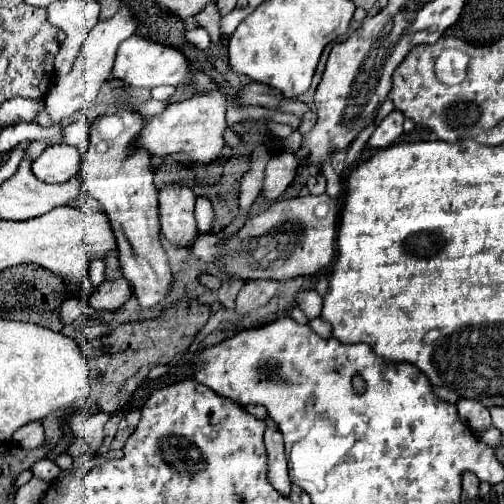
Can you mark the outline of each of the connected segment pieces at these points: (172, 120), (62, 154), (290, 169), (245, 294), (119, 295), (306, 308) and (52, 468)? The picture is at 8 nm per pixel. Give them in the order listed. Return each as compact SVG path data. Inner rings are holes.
M210 91L202 95L194 95L190 99L168 105L160 115L154 115L144 121L144 127L136 141L134 149L144 149L150 155L172 155L184 151L192 157L194 163L206 165L212 163L224 147L222 133L226 129L226 99L220 91Z
M52 145L34 163L32 173L46 183L62 183L80 171L82 157L76 147Z
M292 153L274 155L266 165L260 195L266 197L268 201L276 201L284 193L284 189L294 181L296 167L298 167L298 163Z
M246 281L236 299L236 313L246 315L252 309L266 305L276 295L276 289L278 289L276 281Z
M120 275L120 277L114 279L114 281L104 281L104 283L96 289L96 293L94 293L90 305L92 305L92 309L96 309L96 311L116 311L116 309L120 309L120 307L130 299L130 295L132 295L130 285L128 285L128 281Z
M300 291L296 295L296 303L300 305L300 309L310 317L320 317L320 307L322 307L322 297L316 291Z
M50 459L38 461L36 465L32 465L30 471L32 471L36 477L40 477L40 479L44 479L44 481L48 481L48 483L54 482L61 473L61 469Z

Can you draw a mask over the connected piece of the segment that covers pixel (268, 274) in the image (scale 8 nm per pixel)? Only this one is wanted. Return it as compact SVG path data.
M306 195L306 197L296 197L288 201L276 201L270 205L270 209L262 211L256 217L250 217L246 225L228 239L224 245L228 253L224 253L218 261L226 263L226 277L234 279L276 279L276 281L288 281L294 277L308 277L324 267L328 267L336 255L336 227L338 227L338 213L340 205L334 201L330 195Z

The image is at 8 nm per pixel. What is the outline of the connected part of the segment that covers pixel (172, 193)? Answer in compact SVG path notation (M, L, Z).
M172 187L160 191L162 235L176 247L192 247L198 237L194 219L196 195L188 187Z

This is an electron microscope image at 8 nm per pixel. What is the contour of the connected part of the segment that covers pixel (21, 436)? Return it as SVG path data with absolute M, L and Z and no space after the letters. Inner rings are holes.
M32 421L24 427L20 427L16 433L14 433L14 441L24 447L24 449L34 449L34 447L40 447L44 443L44 429L42 429L42 423L40 421Z

